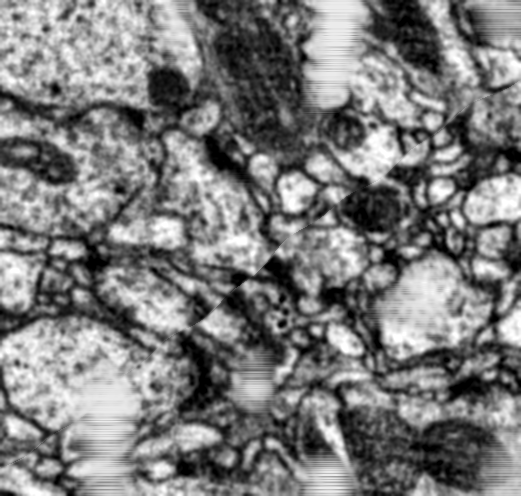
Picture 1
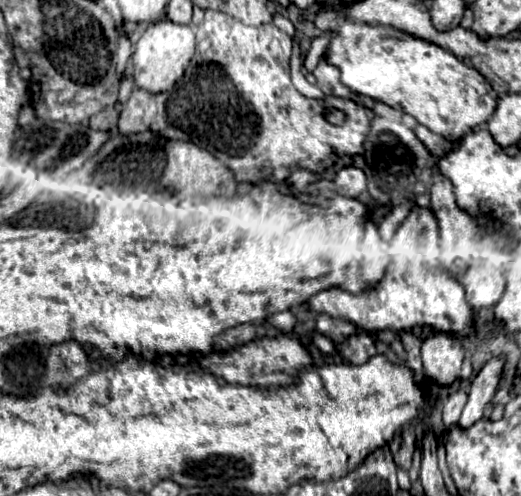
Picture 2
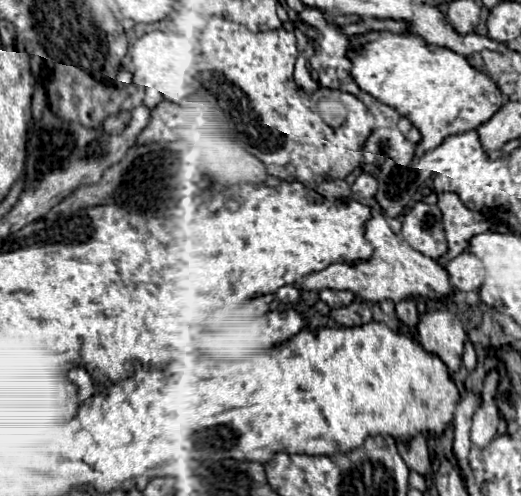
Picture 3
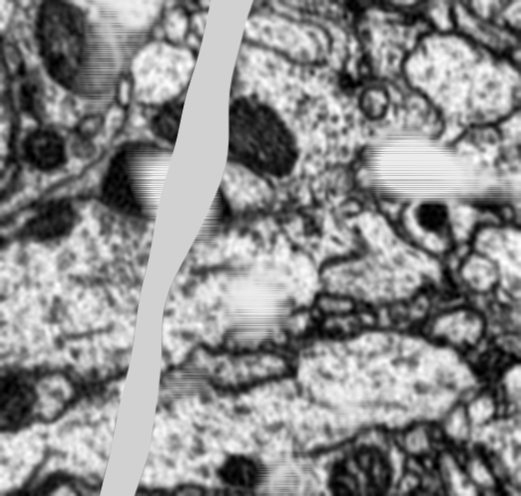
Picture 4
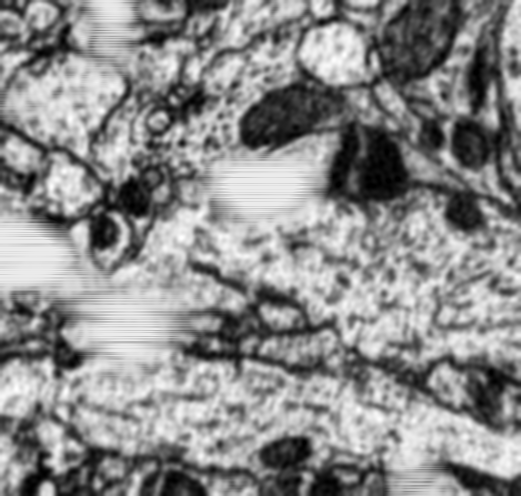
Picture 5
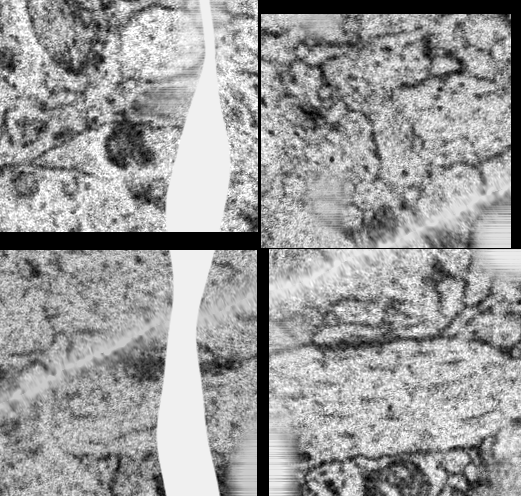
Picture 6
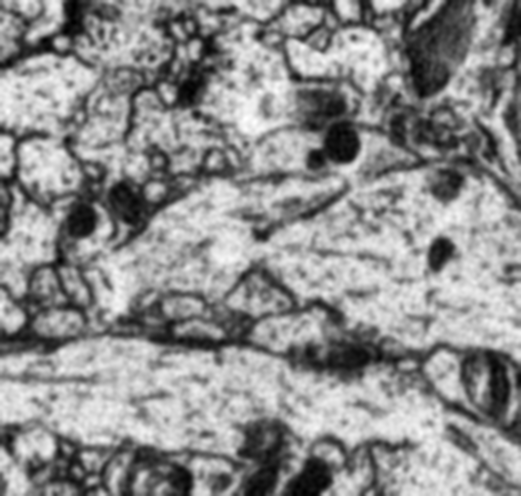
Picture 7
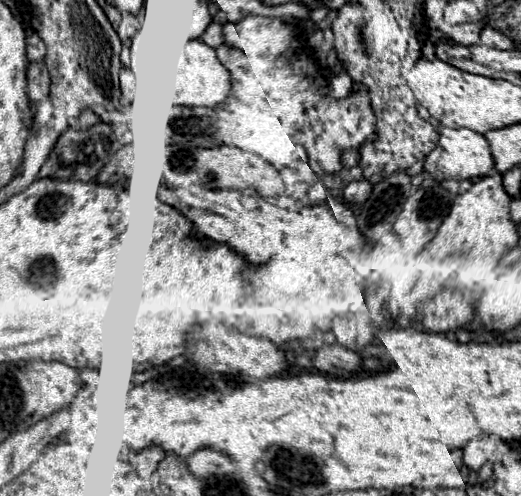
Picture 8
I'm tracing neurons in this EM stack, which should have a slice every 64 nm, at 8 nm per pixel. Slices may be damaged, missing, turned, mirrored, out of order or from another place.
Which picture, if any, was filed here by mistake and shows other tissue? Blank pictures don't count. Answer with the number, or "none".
1

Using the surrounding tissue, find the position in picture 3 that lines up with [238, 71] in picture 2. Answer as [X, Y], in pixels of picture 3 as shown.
[243, 75]

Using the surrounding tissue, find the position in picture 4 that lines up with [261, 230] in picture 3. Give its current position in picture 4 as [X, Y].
[259, 260]

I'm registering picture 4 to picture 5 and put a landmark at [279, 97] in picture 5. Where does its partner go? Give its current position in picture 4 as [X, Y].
[260, 119]

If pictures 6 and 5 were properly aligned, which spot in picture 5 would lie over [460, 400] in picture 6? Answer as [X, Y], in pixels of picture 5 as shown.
[110, 405]

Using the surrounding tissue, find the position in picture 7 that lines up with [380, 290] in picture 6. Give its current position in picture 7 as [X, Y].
[160, 286]

